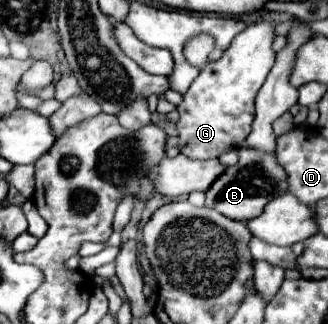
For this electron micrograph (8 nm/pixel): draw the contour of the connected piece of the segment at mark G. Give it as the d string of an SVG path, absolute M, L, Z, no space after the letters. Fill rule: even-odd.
M257 22L237 34L225 54L209 62L185 92L179 110L179 150L189 158L207 160L241 146L253 122L253 104L269 70L275 64L275 22Z

